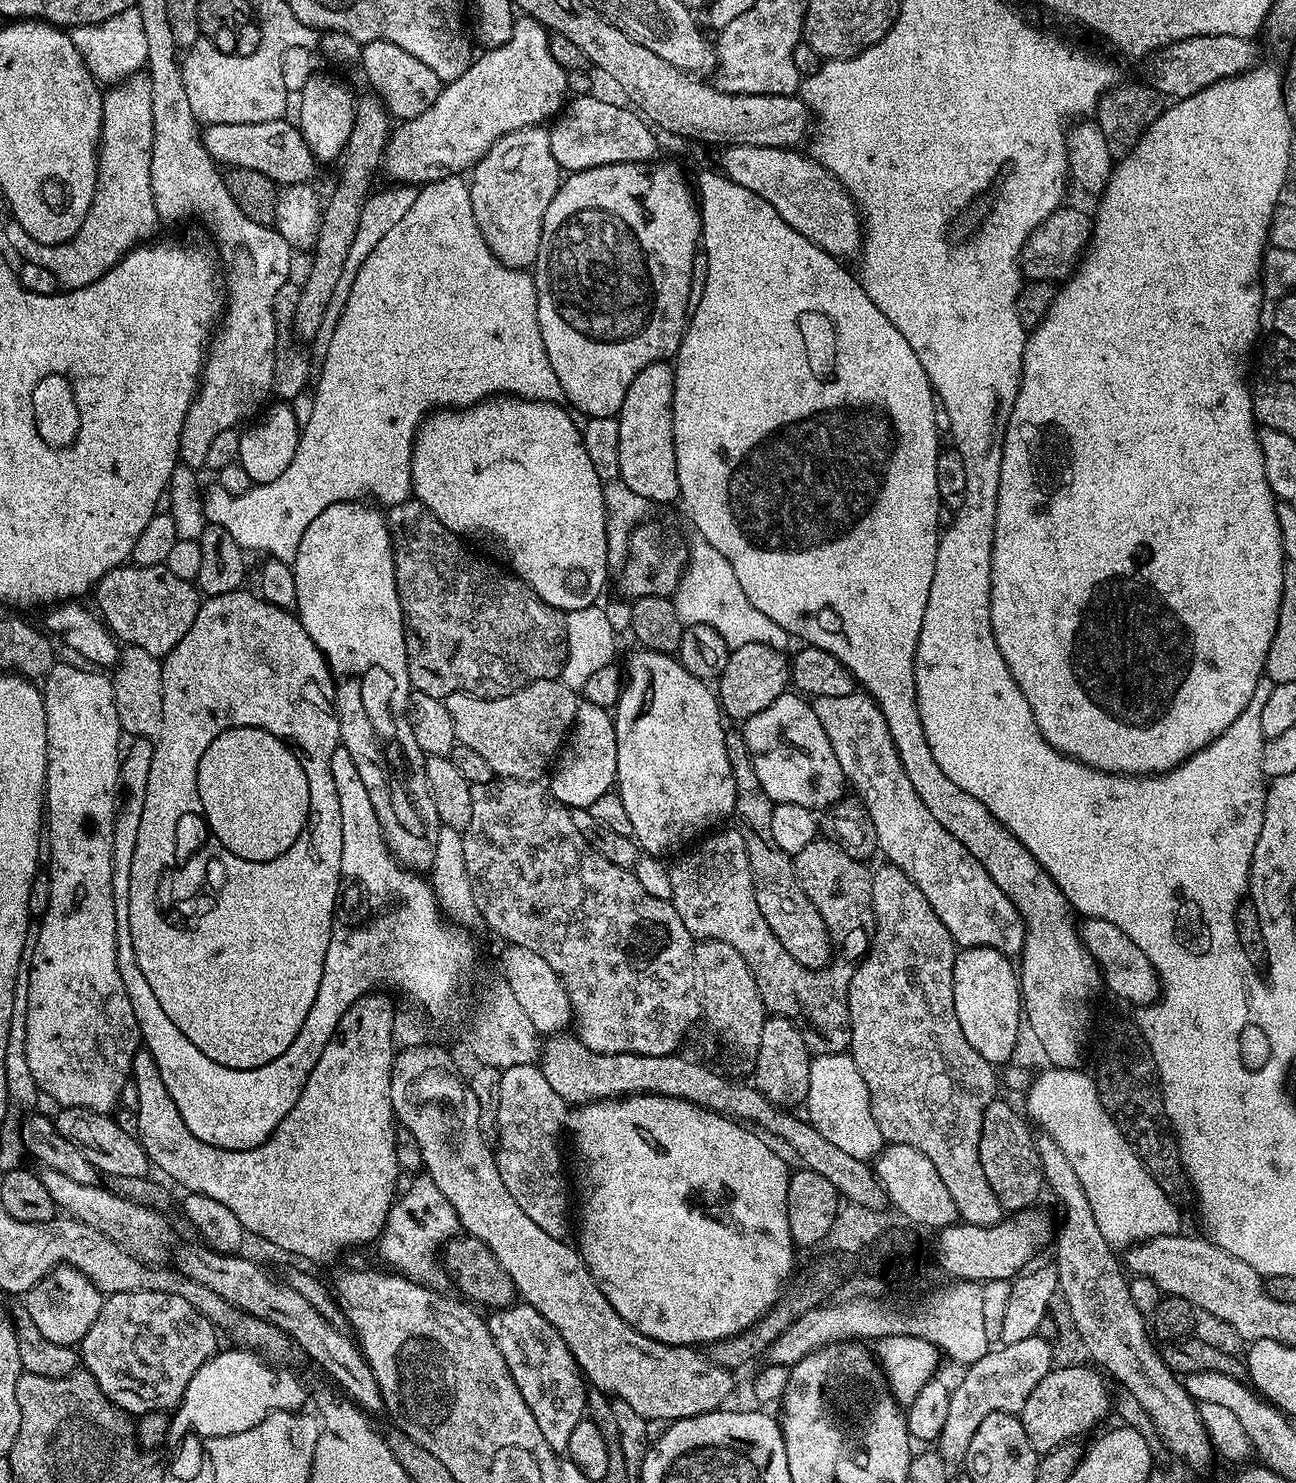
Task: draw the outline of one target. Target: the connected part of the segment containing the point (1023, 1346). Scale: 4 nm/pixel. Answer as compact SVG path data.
M1037 1334L1013 1344L1001 1343L993 1347L978 1362L963 1369L964 1377L951 1389L950 1411L946 1414L946 1426L938 1441L940 1457L949 1466L963 1465L968 1458L970 1442L978 1431L978 1425L995 1412L1018 1414L1026 1400L1034 1391L1034 1386L1046 1378L1054 1365L1052 1362L1053 1345Z

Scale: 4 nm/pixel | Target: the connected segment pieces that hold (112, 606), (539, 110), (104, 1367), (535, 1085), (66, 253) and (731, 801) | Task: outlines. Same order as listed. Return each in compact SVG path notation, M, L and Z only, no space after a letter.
M121 566L110 570L96 581L95 596L95 611L117 641L133 648L146 650L146 654L157 658L167 656L170 650L174 650L174 646L178 646L178 642L182 642L182 638L186 638L186 630L194 626L194 618L202 603L202 596L197 585L191 580L183 580L170 574L166 566L146 566L145 568Z
M521 15L512 27L508 41L497 48L484 50L481 56L479 53L457 80L447 81L426 114L418 114L418 118L397 123L391 129L388 144L384 147L383 175L388 175L397 185L423 186L441 176L464 174L488 153L498 138L514 130L534 128L551 121L565 103L568 73L554 62L548 49L549 35L548 29L535 18Z
M113 1292L105 1299L104 1304L100 1308L98 1318L94 1318L94 1322L90 1326L90 1330L86 1330L84 1339L78 1345L78 1356L86 1367L87 1375L96 1381L96 1385L102 1390L104 1397L115 1404L129 1416L137 1418L146 1414L148 1411L162 1411L175 1409L176 1403L184 1396L186 1386L190 1386L190 1378L194 1378L194 1374L201 1366L208 1361L211 1356L216 1355L218 1345L216 1345L217 1329L202 1314L198 1314L198 1310L194 1310L194 1306L190 1306L190 1302L186 1302L181 1296L171 1296L165 1292Z
M523 1064L522 1066L510 1066L503 1069L500 1074L500 1089L498 1090L498 1122L496 1123L496 1138L494 1141L494 1155L498 1174L502 1174L502 1183L505 1184L506 1190L510 1190L510 1195L514 1197L514 1202L518 1202L518 1207L525 1212L526 1218L532 1219L541 1230L546 1230L550 1238L564 1240L568 1232L568 1188L564 1185L564 1160L560 1157L560 1131L563 1133L566 1128L566 1105L558 1094L554 1094L550 1082L540 1073L539 1067L533 1064Z
M137 74L121 80L119 84L109 87L103 98L96 193L78 234L64 244L43 244L30 238L30 234L14 222L8 222L4 228L5 242L18 255L24 256L20 258L54 274L57 285L64 290L90 286L102 278L102 274L110 271L130 249L137 247L142 238L151 237L148 235L158 225L150 186L154 122L147 75Z
M636 650L628 660L626 679L614 707L618 738L616 784L622 806L630 814L632 836L649 856L667 857L667 852L687 842L684 832L715 829L719 820L727 816L729 819L735 813L734 774L730 770L730 758L726 758L724 741L726 720L717 693L708 688L711 687L705 681L694 678L675 655L667 652Z

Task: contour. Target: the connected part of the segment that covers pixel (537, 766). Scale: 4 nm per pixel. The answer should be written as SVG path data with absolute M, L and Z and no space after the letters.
M557 678L527 684L514 694L493 700L455 692L443 701L450 710L450 722L454 722L457 744L475 750L497 777L536 782L549 771L576 720L576 696Z

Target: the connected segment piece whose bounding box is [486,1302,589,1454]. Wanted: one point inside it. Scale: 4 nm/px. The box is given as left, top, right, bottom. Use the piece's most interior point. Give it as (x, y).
(543, 1367)

